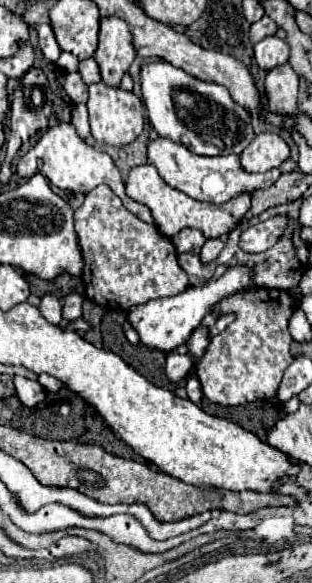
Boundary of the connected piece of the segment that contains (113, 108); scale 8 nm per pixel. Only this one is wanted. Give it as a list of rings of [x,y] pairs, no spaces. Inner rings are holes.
[[[104,82],[90,84],[90,96],[88,96],[86,106],[88,106],[88,114],[90,114],[92,136],[98,144],[126,146],[126,144],[134,142],[144,128],[144,106],[142,106],[140,98],[122,88],[110,88]]]

